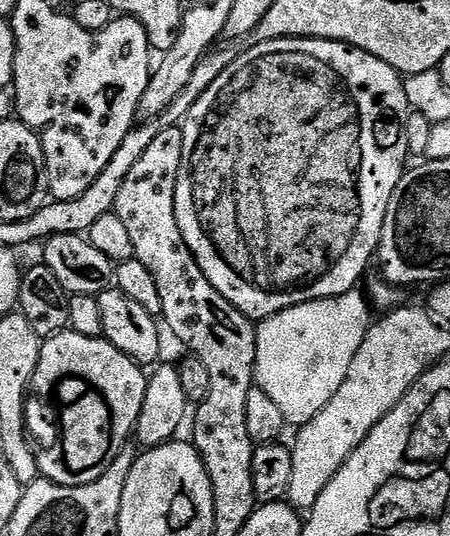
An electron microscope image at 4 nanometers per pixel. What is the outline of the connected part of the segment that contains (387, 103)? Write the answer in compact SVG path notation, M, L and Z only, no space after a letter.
M274 39L251 45L244 55L237 56L228 67L226 64L220 70L217 81L201 93L181 124L185 153L175 194L177 225L181 229L181 237L185 237L185 245L189 245L197 265L201 265L205 277L209 277L213 289L217 289L217 293L221 293L221 297L225 297L225 301L233 304L242 315L252 321L262 321L281 313L286 307L337 297L360 286L359 278L366 273L367 266L371 259L373 263L379 250L381 229L385 225L385 213L389 209L393 189L397 189L409 163L407 138L403 132L409 108L403 81L404 76L385 65L385 61L345 43L332 39Z

